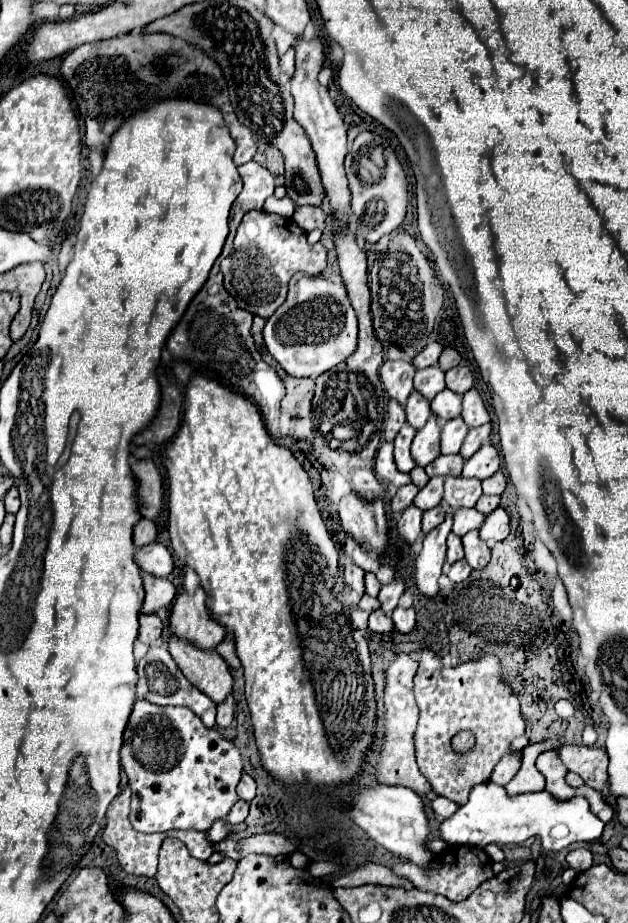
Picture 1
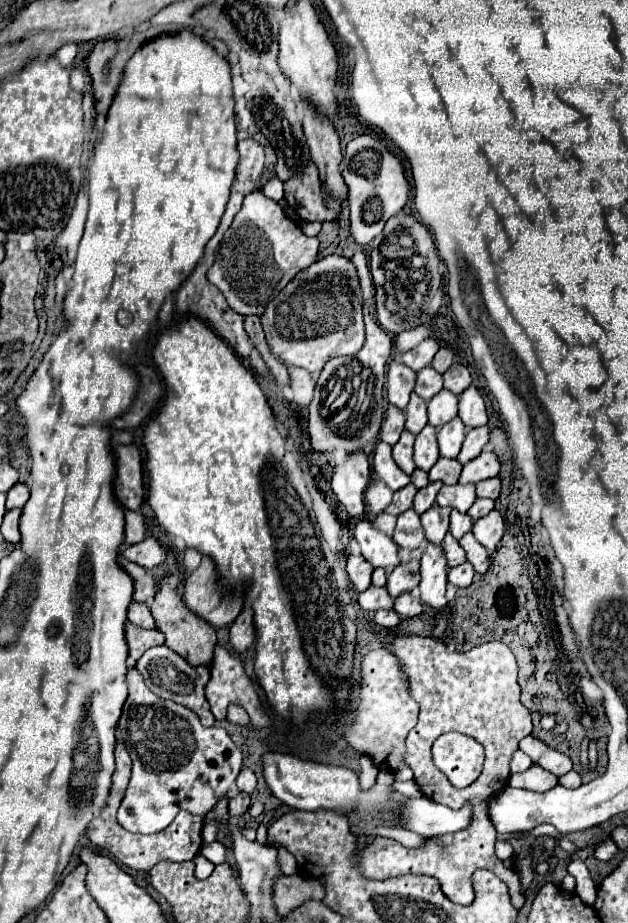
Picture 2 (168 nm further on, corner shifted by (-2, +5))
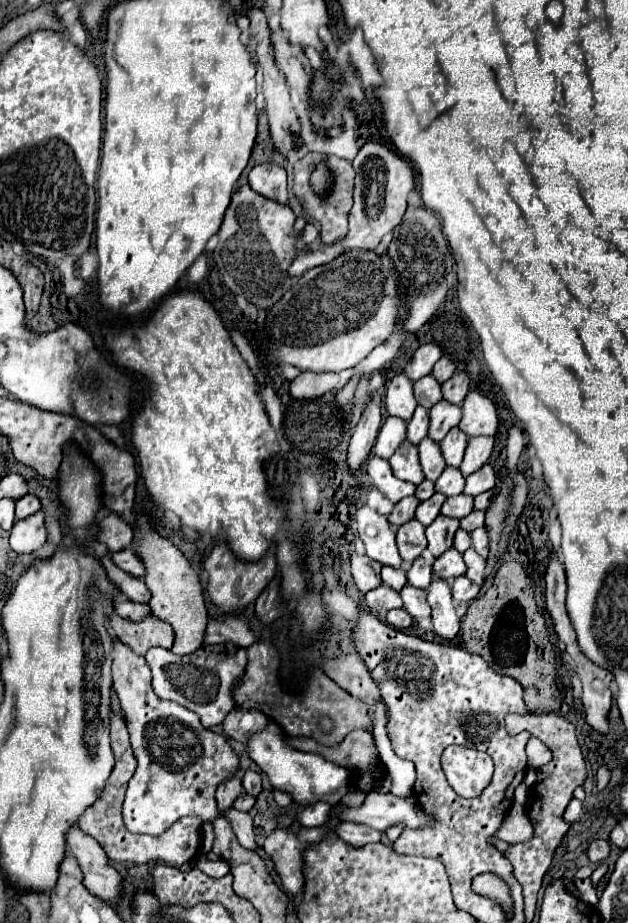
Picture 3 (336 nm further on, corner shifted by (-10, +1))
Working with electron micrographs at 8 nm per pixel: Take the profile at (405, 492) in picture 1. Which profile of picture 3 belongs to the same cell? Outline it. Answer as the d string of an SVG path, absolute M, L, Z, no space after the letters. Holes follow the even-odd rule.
M412 495L412 497L406 497L406 499L398 501L398 503L396 503L396 507L394 507L394 511L388 515L390 525L396 529L396 527L404 525L406 521L410 521L410 519L414 517L414 511L416 511L418 503L420 503L420 499L418 499L416 495Z

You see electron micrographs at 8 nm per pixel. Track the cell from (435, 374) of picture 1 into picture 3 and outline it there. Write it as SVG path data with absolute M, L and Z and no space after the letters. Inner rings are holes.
M432 375L418 379L414 383L414 393L416 393L416 401L426 409L432 409L438 401L442 401L442 385Z

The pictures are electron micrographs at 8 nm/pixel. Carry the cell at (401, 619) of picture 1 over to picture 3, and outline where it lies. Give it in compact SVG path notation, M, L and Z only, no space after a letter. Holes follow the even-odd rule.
M404 585L404 589L400 591L402 601L404 601L404 609L414 617L430 617L430 605L426 601L426 591L424 589L416 589L410 585Z

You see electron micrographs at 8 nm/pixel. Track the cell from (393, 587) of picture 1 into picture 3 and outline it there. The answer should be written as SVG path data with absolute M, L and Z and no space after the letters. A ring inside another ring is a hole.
M418 557L412 567L406 571L406 577L408 577L408 583L412 587L418 587L418 589L426 589L430 585L430 577L432 577L432 567L422 559Z

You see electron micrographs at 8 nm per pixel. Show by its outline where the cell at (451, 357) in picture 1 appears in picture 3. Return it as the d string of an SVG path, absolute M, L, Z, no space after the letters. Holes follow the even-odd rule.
M442 357L442 359L438 359L438 363L434 365L434 369L432 369L432 375L440 381L440 383L444 383L444 381L448 381L450 377L452 377L452 373L454 373L454 369L456 369L456 365L448 359L448 357Z

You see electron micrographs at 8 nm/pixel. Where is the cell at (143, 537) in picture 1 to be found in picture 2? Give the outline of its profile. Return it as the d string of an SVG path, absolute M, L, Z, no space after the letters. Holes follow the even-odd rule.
M124 511L124 519L126 519L126 527L124 527L124 545L134 545L138 543L142 537L146 537L146 527L144 527L144 517L142 513L134 513L134 511Z

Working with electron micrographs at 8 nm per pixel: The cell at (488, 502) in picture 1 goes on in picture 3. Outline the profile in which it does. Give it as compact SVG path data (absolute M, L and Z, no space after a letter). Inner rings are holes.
M472 511L470 515L466 515L460 521L460 527L466 531L474 531L478 527L484 527L484 523L486 523L486 513L484 511Z

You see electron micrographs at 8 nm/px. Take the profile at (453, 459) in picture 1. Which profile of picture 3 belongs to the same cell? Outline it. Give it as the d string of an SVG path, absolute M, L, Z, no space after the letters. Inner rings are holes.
M446 467L442 471L442 475L436 479L436 491L452 497L452 495L460 495L464 491L464 475L460 473L458 467Z

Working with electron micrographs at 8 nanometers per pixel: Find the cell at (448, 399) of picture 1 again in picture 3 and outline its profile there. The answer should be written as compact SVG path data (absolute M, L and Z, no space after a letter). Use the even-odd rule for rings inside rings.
M442 399L438 405L434 405L430 409L430 433L428 433L428 437L432 437L434 441L444 439L446 433L460 423L460 417L462 417L460 407Z

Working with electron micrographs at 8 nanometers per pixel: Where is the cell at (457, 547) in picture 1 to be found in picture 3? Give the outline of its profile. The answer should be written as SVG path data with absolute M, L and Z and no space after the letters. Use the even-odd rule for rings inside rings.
M454 547L448 549L442 557L436 559L434 571L436 571L442 579L446 579L446 581L450 581L452 577L464 575L464 573L466 573L466 563L464 563L464 559L462 559L462 553L454 551Z

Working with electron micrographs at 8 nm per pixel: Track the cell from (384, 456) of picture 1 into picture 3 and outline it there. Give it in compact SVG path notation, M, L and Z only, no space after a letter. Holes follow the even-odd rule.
M372 455L372 457L368 459L366 471L368 471L368 475L372 477L372 483L374 483L392 503L398 503L402 497L414 495L414 491L416 491L416 485L398 479L398 477L392 473L392 467L390 467L388 459L382 459L382 457L378 457L378 455Z

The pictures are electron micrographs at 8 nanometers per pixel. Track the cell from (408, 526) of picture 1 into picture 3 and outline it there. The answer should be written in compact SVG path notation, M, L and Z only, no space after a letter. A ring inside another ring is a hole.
M410 519L398 529L398 551L406 565L410 565L420 553L426 549L426 535L424 525L418 519Z

